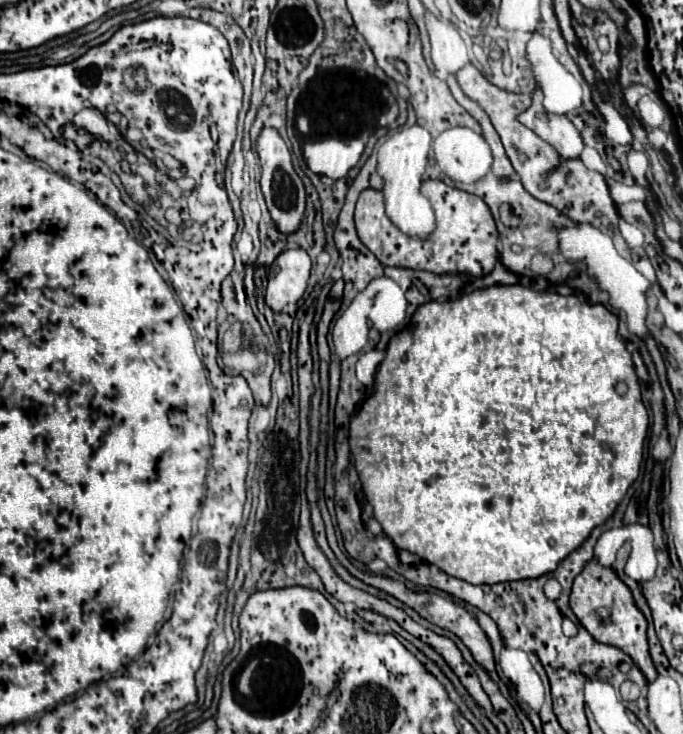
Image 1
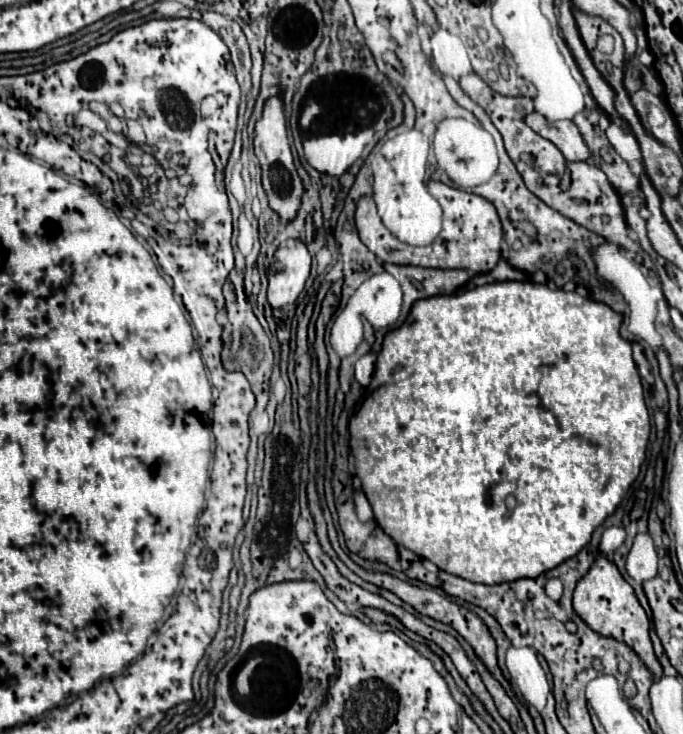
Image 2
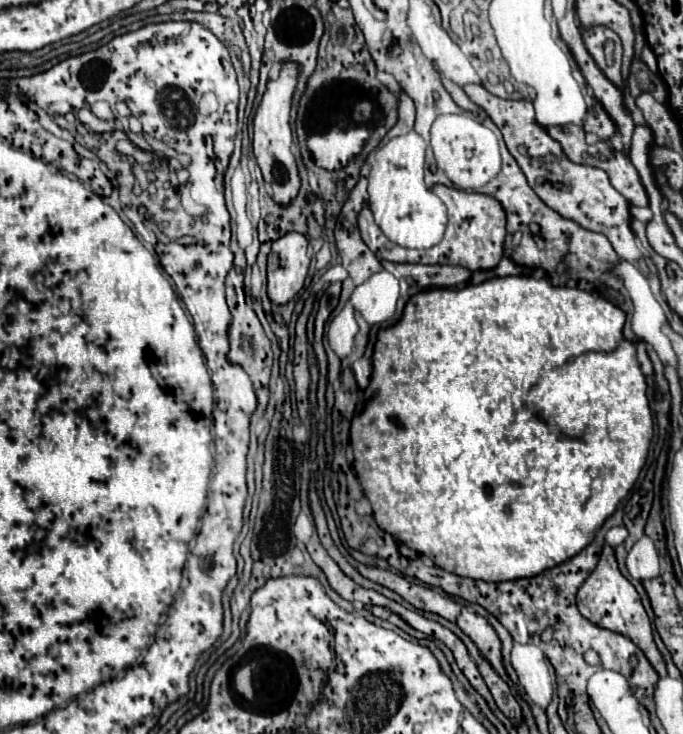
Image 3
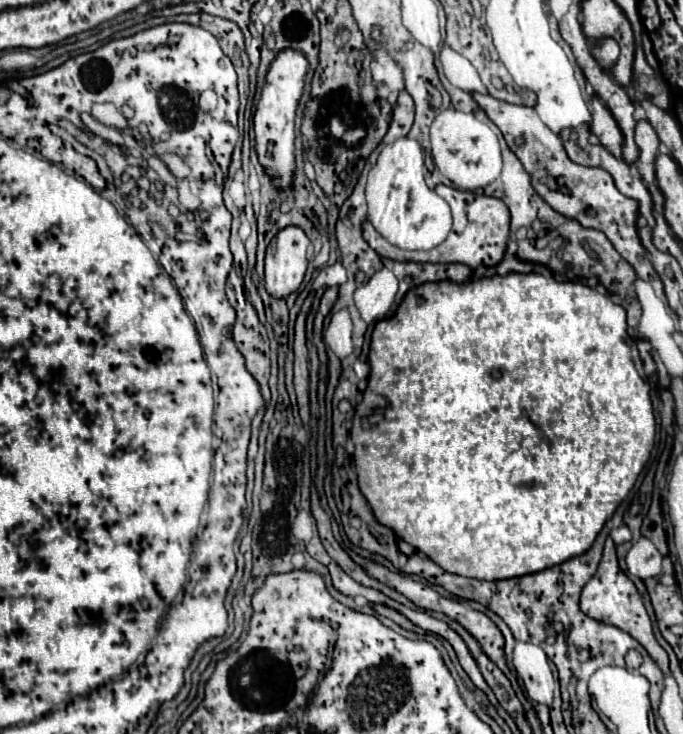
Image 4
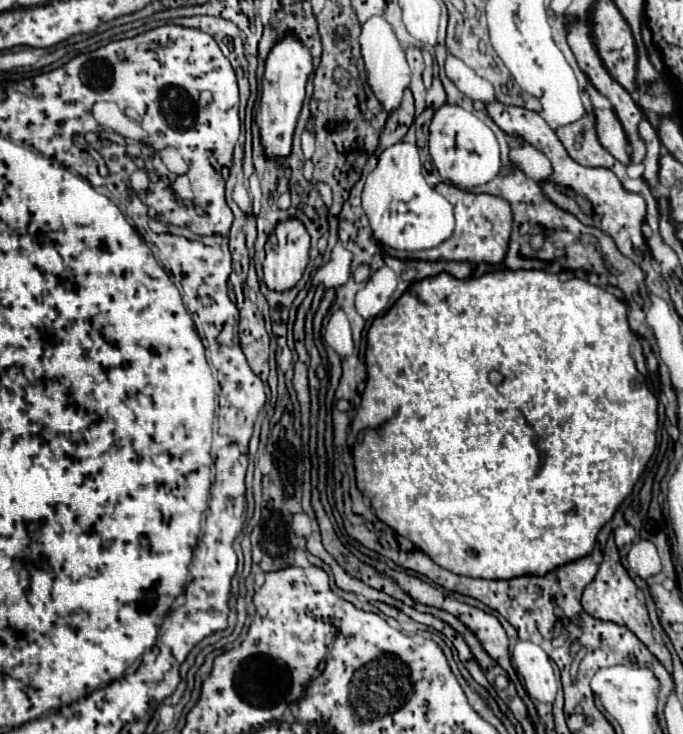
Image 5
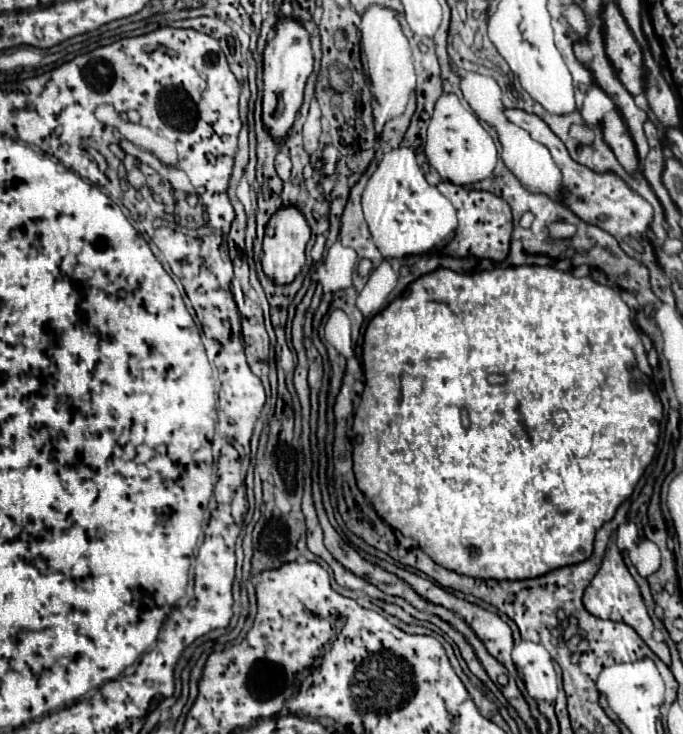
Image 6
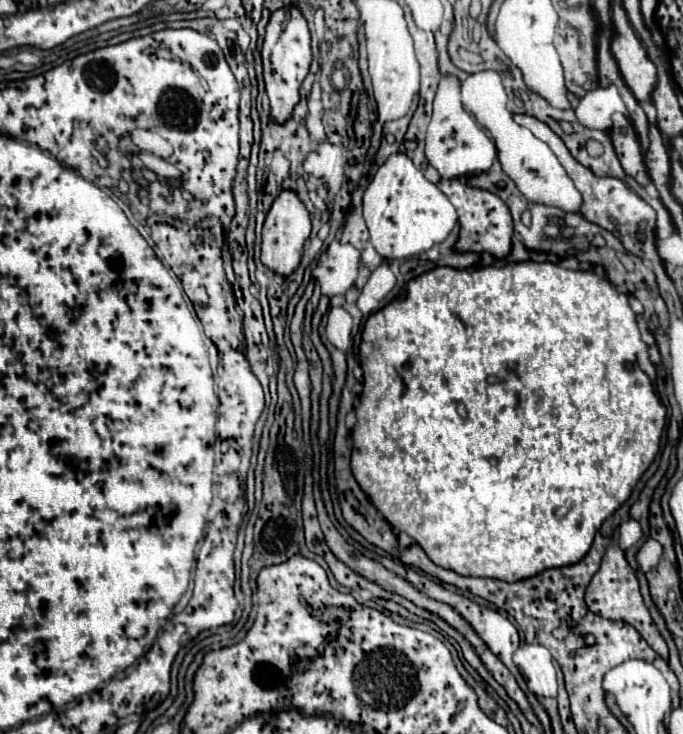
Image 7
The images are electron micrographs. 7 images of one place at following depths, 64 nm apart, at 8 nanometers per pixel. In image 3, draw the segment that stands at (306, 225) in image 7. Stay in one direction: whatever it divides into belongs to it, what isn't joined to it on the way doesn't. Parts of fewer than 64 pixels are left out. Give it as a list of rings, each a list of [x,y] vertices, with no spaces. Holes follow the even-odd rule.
[[[290,232],[272,244],[268,256],[268,298],[272,304],[288,304],[302,290],[310,266],[306,248],[308,240],[298,232]]]

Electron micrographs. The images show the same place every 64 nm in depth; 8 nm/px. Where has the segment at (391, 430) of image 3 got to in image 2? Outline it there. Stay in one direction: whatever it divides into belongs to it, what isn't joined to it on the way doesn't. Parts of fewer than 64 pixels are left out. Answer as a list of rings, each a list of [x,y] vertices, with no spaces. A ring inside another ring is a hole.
[[[494,282],[494,284],[484,284],[478,286],[474,290],[468,290],[464,294],[454,294],[454,296],[436,296],[436,300],[420,300],[420,304],[412,306],[412,312],[408,316],[408,320],[386,334],[384,344],[382,344],[382,352],[378,354],[376,360],[376,372],[374,378],[370,382],[370,390],[360,406],[360,410],[352,416],[350,420],[350,450],[356,462],[356,476],[362,482],[362,490],[374,510],[374,518],[378,522],[378,526],[398,544],[404,546],[408,550],[412,550],[414,554],[434,562],[440,570],[460,576],[464,580],[470,580],[474,584],[500,584],[500,582],[512,582],[512,580],[520,580],[520,578],[538,578],[540,574],[556,568],[558,564],[562,564],[564,560],[576,556],[576,552],[580,552],[582,546],[588,544],[594,528],[598,528],[620,504],[622,496],[626,494],[626,490],[630,488],[630,484],[638,478],[640,474],[640,466],[644,462],[644,452],[646,452],[646,444],[648,444],[648,436],[650,436],[650,416],[648,416],[648,408],[644,404],[644,394],[642,394],[642,384],[640,384],[640,376],[636,370],[636,364],[632,360],[632,344],[624,338],[620,338],[618,328],[622,322],[622,314],[612,312],[606,304],[596,302],[596,300],[588,300],[576,292],[564,292],[564,290],[550,290],[546,284],[532,284],[532,282]]]

